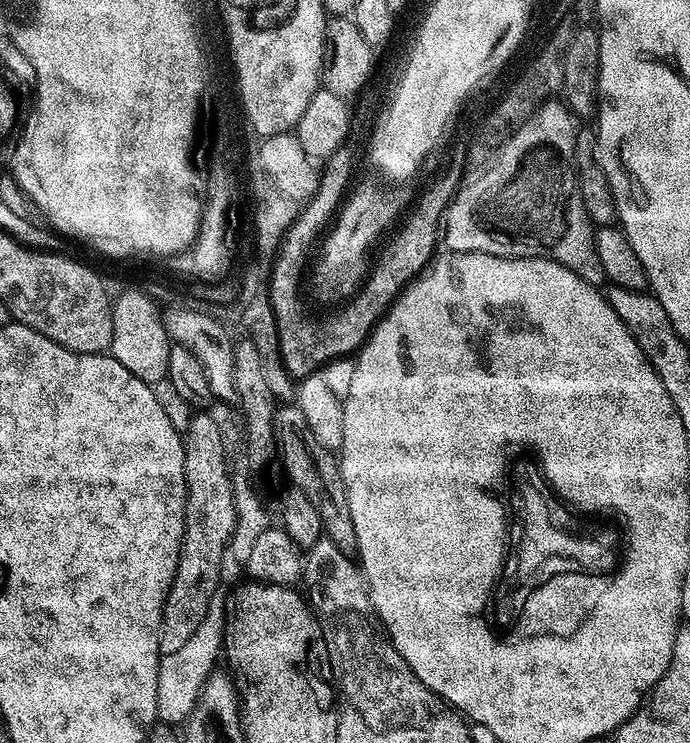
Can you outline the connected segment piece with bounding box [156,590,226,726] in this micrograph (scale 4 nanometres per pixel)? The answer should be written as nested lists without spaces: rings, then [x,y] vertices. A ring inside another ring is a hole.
[[[217,590],[210,598],[206,618],[202,618],[198,630],[194,630],[194,634],[190,634],[190,639],[180,649],[174,650],[174,654],[161,655],[158,666],[158,706],[156,707],[156,718],[159,723],[180,726],[191,716],[204,683],[212,675],[222,656],[225,599],[225,593]]]

